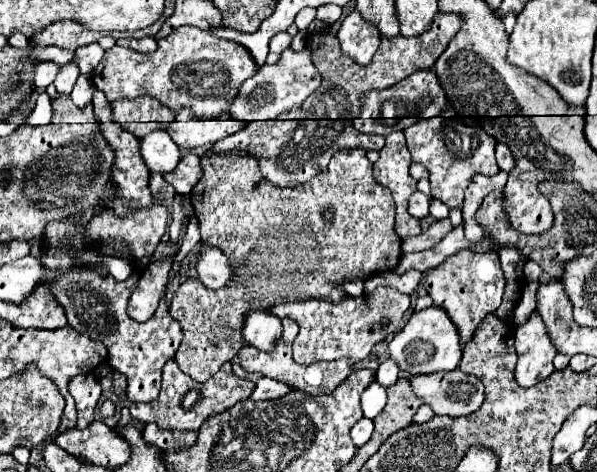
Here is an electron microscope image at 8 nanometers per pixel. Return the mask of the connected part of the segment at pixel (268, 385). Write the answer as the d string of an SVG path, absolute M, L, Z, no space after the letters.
M262 377L262 379L256 383L256 389L252 391L250 399L252 399L252 401L280 399L280 397L284 397L286 393L290 393L290 387L288 387L286 383L280 383L280 381L274 381L274 379Z

